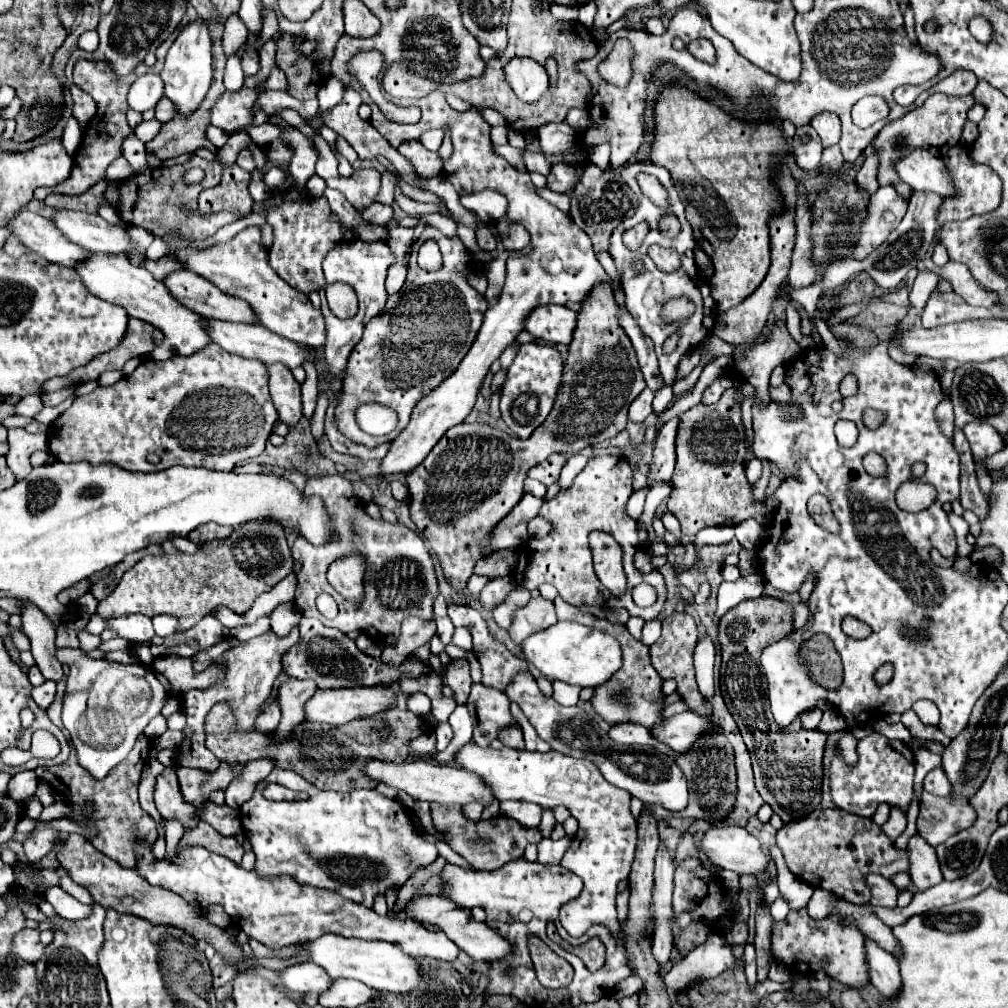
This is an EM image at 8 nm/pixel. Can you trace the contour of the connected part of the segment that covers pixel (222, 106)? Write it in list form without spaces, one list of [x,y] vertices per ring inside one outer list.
[[[241,88],[237,92],[221,94],[211,108],[211,124],[227,134],[251,126],[255,100],[257,100],[257,88]]]

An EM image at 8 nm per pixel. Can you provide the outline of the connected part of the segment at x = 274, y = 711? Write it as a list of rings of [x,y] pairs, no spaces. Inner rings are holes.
[[[273,702],[265,714],[259,714],[259,716],[257,716],[257,720],[255,720],[255,730],[265,732],[265,734],[273,734],[275,728],[277,728],[277,724],[279,724],[279,718],[281,718],[281,710],[279,710],[279,706]]]

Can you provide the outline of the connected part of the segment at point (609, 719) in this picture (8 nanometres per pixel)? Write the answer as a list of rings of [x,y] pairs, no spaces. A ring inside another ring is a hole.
[[[555,598],[555,612],[559,620],[577,620],[585,626],[597,628],[601,632],[607,632],[611,636],[615,636],[617,640],[621,640],[621,650],[623,650],[623,666],[607,680],[603,682],[603,686],[595,686],[593,690],[593,698],[589,700],[593,710],[609,724],[615,726],[615,722],[635,722],[635,724],[643,724],[647,728],[655,726],[655,722],[659,722],[659,718],[663,718],[663,702],[665,702],[665,694],[663,694],[663,680],[659,678],[659,674],[655,672],[655,668],[649,662],[649,648],[635,640],[629,630],[623,624],[611,624],[603,618],[597,618],[589,612],[581,612],[581,608],[565,602],[563,598]]]

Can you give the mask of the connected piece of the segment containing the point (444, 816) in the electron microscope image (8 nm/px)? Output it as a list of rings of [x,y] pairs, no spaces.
[[[431,804],[431,818],[433,818],[433,828],[443,836],[443,840],[459,856],[463,856],[475,870],[497,870],[503,864],[521,858],[527,844],[543,840],[539,828],[525,828],[517,820],[505,814],[493,816],[489,820],[471,820],[463,814],[461,806]]]

